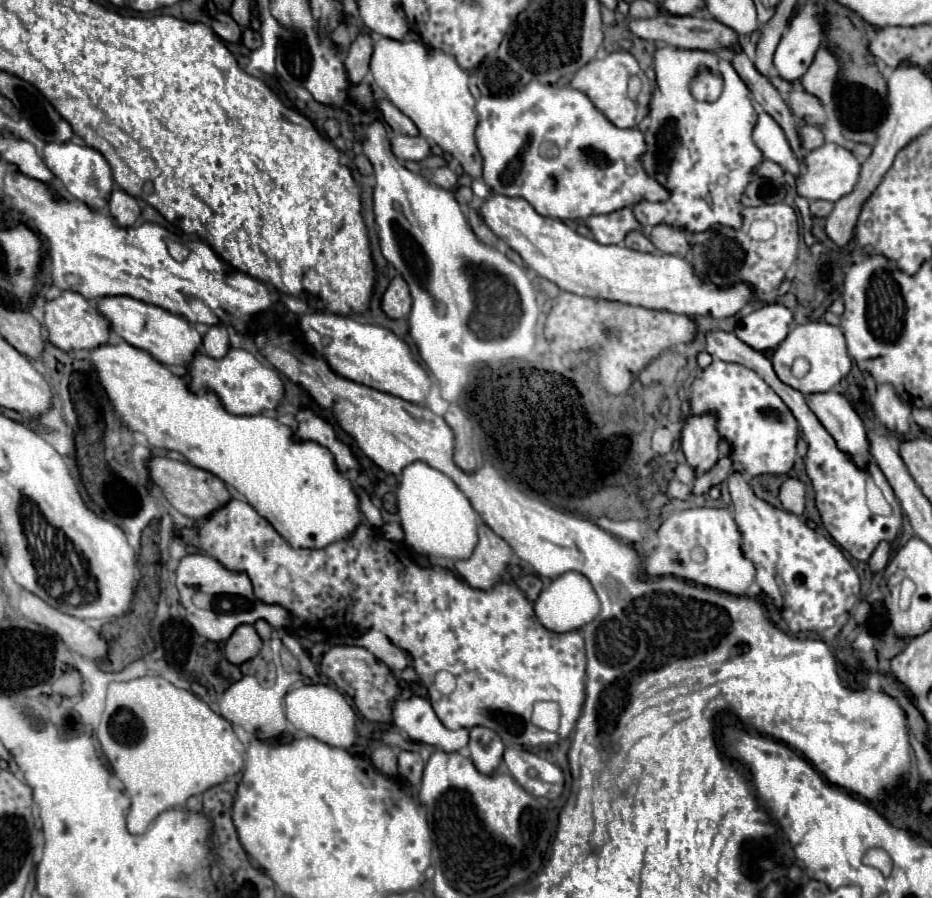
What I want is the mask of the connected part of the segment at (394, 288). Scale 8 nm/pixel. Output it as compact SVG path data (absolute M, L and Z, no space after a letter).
M395 276L383 296L383 310L389 318L405 318L411 312L411 292L403 276Z

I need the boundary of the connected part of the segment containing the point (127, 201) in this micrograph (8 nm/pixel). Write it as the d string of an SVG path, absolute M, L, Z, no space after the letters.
M113 190L111 200L109 200L109 212L111 216L115 216L117 224L123 224L123 228L133 226L141 214L141 208L137 204L137 200L127 194L125 190Z

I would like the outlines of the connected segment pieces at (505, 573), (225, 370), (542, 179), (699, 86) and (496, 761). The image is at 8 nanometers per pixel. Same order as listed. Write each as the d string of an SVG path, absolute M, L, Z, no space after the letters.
M485 524L479 526L479 544L471 558L455 560L457 574L477 590L491 590L499 582L509 582L511 546Z
M231 348L227 356L219 360L197 352L189 368L189 388L193 392L203 388L213 390L231 414L261 414L263 410L275 410L285 394L283 380L277 370L263 366L253 354L237 348Z
M531 80L511 96L481 96L475 112L479 116L475 140L483 156L483 182L493 194L525 198L543 216L585 220L593 214L609 214L633 206L639 200L659 202L669 196L667 190L651 180L639 164L639 156L645 150L643 134L637 128L617 128L583 92L571 86L539 84L539 80Z
M699 70L691 78L691 94L697 100L713 102L713 100L717 100L721 96L721 90L723 90L723 78L717 72Z
M475 726L469 730L469 752L475 768L483 774L491 774L499 768L503 756L503 742L497 732L487 730L483 726Z

